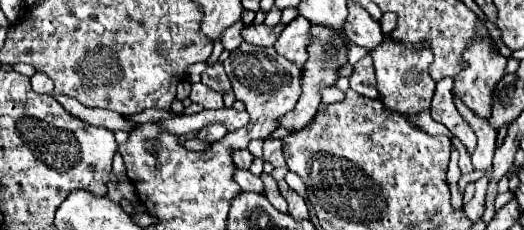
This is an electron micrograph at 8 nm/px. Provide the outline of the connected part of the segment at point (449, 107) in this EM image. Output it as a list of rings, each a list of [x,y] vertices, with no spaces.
[[[445,77],[440,80],[440,83],[436,85],[436,93],[434,93],[434,99],[432,99],[430,113],[432,113],[432,119],[446,125],[450,129],[450,133],[462,141],[468,155],[472,155],[478,139],[476,139],[472,127],[460,117],[454,101],[452,101],[453,86],[453,77]]]

